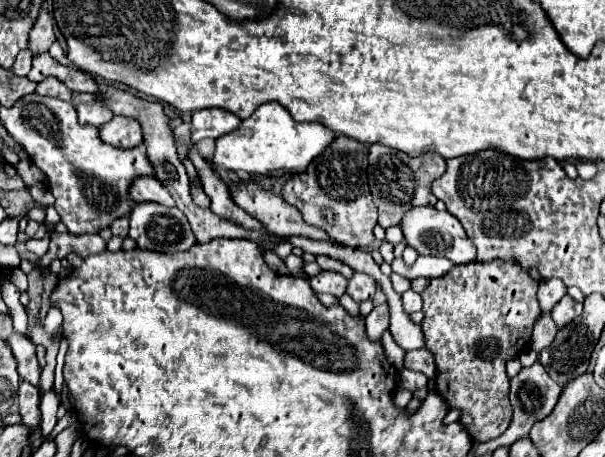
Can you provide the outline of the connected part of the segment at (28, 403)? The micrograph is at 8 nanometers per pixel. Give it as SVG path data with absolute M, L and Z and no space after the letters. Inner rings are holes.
M21 382L19 386L19 414L23 424L35 432L41 426L40 395L37 388L29 382Z

